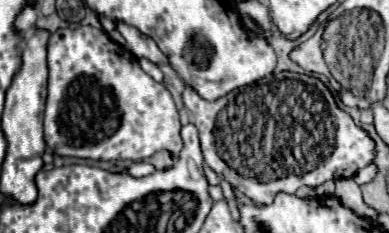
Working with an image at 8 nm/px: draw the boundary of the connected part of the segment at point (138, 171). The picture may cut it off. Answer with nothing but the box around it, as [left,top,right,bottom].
[126,162,154,178]

